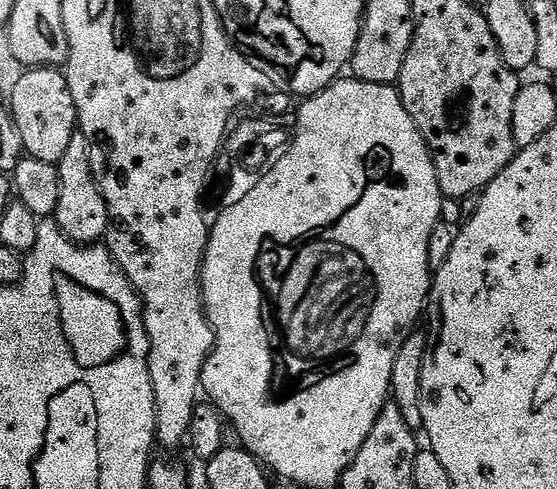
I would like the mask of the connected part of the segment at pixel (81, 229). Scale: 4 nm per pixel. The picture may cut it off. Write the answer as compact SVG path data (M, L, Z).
M81 132L69 140L69 149L58 162L61 176L61 204L53 215L53 221L63 229L63 234L76 244L99 244L107 237L111 225L111 217L99 185L95 183L95 173L91 167L91 149L87 137Z

